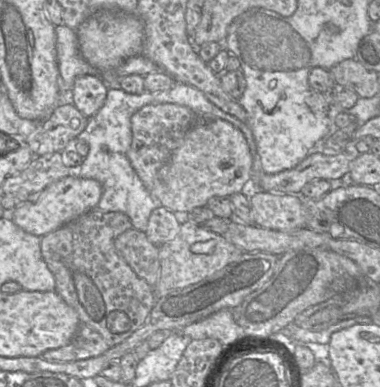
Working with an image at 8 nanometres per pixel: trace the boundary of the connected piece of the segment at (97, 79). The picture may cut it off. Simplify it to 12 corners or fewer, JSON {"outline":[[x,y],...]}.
{"outline":[[79,76],[72,104],[91,118],[104,105],[108,88],[100,76]]}

